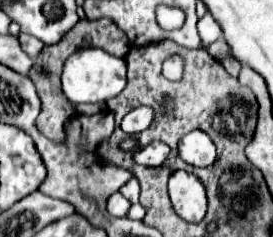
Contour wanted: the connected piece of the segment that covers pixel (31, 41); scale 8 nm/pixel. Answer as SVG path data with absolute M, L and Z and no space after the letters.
M19 33L19 41L21 41L21 49L23 49L31 59L35 59L35 57L39 55L39 51L43 49L43 41L39 41L37 37Z

